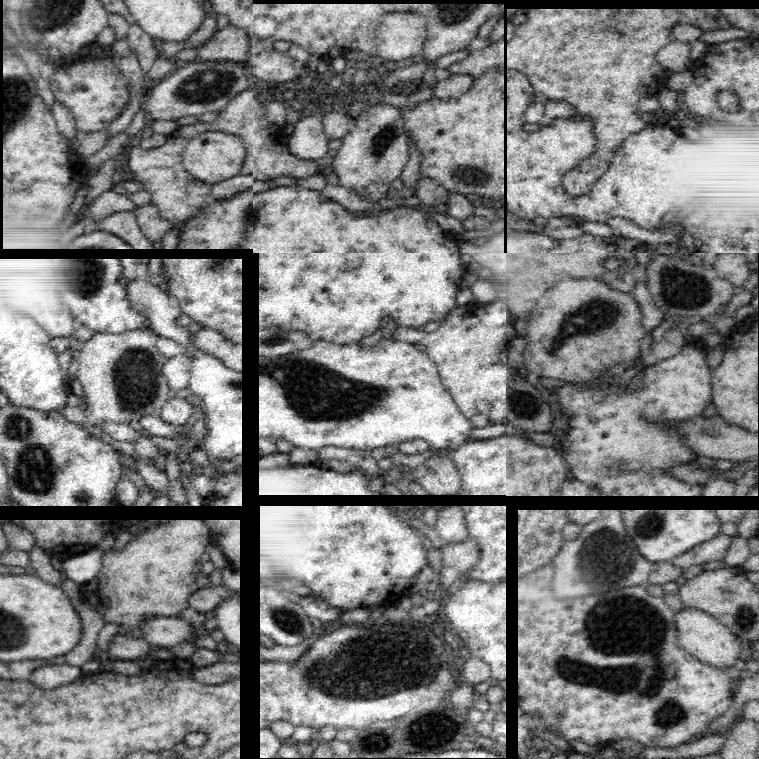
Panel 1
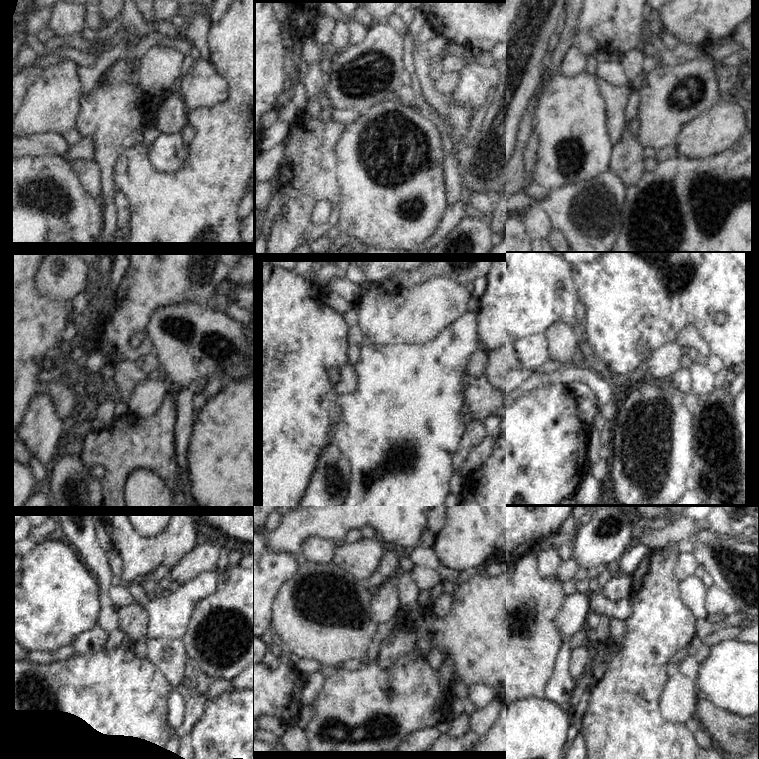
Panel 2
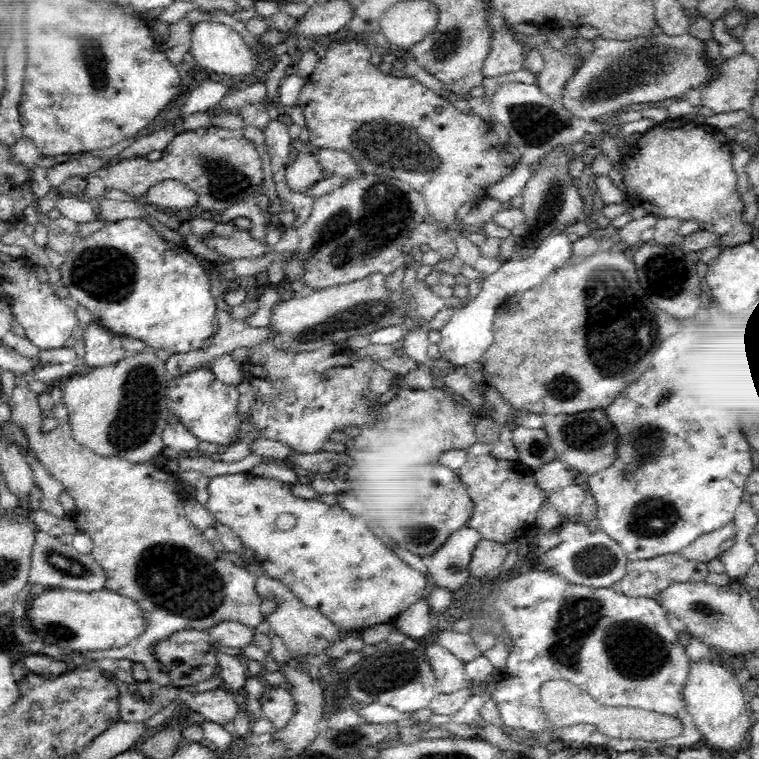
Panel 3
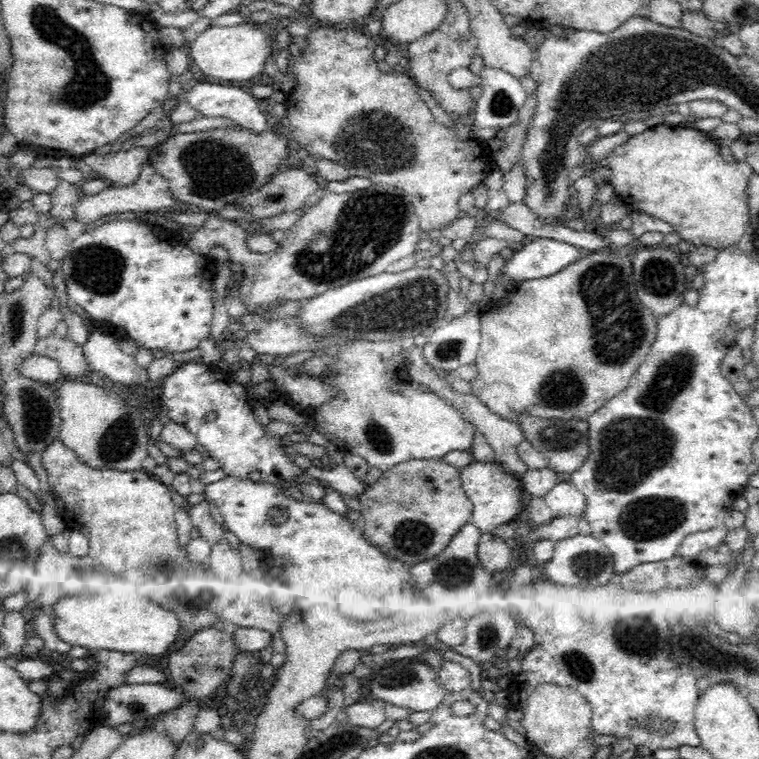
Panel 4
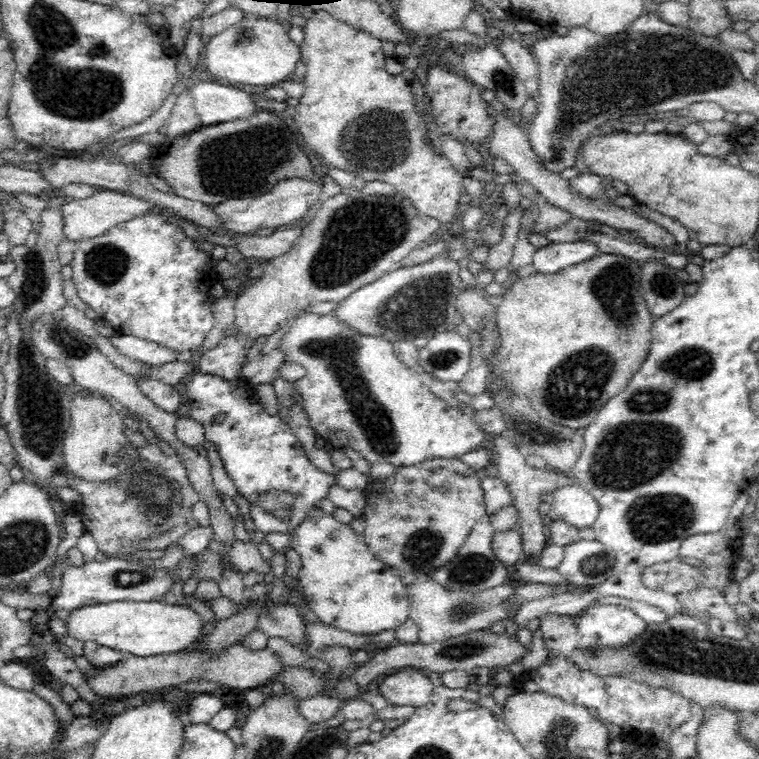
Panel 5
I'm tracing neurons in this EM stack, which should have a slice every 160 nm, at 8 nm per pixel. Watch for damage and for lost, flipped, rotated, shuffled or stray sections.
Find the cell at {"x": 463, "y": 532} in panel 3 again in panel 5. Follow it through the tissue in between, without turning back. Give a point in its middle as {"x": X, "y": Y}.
{"x": 475, "y": 569}

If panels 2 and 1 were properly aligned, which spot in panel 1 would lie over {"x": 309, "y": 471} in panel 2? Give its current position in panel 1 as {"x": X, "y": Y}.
{"x": 285, "y": 312}

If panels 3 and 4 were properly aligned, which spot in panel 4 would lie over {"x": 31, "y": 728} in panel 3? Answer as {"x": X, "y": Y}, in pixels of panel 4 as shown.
{"x": 37, "y": 728}

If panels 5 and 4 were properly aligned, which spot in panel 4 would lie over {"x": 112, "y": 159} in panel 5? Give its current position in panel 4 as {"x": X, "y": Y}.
{"x": 106, "y": 159}

